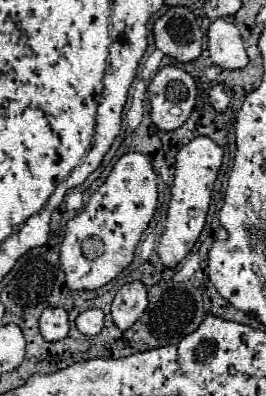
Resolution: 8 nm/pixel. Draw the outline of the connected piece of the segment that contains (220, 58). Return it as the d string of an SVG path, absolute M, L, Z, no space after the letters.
M217 18L209 26L207 42L209 42L209 54L213 64L227 70L245 68L249 64L249 56L245 52L241 34L233 22L225 18Z

